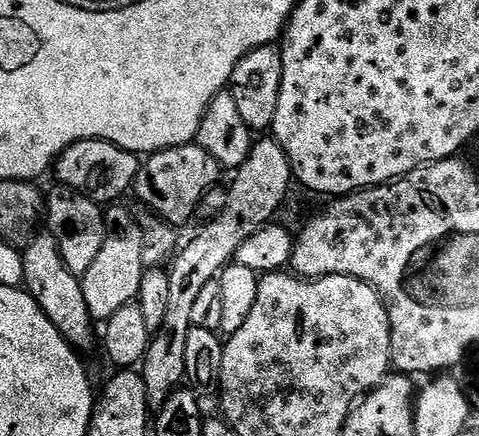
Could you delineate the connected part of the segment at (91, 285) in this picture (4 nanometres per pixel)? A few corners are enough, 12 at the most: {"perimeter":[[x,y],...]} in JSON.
{"perimeter":[[124,204],[104,210],[102,252],[80,278],[93,319],[137,301],[142,228]]}

